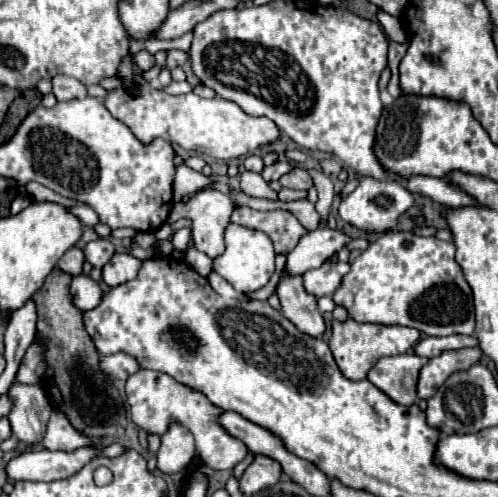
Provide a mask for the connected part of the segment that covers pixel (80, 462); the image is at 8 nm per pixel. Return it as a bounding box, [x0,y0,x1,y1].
[6,447,98,481]

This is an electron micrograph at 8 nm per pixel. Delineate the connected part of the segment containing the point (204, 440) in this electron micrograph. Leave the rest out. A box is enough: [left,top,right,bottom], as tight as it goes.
[126,369,248,469]

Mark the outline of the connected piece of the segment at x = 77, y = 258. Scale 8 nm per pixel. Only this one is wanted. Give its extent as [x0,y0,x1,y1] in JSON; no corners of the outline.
[58,247,84,275]

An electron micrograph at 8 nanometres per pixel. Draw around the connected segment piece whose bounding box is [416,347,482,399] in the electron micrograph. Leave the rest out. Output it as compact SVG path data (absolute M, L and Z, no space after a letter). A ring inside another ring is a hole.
M478 347L472 349L460 349L460 351L444 351L438 357L432 357L420 371L418 377L418 399L430 399L432 393L448 379L450 373L468 369L470 365L478 363L482 357L482 351Z

